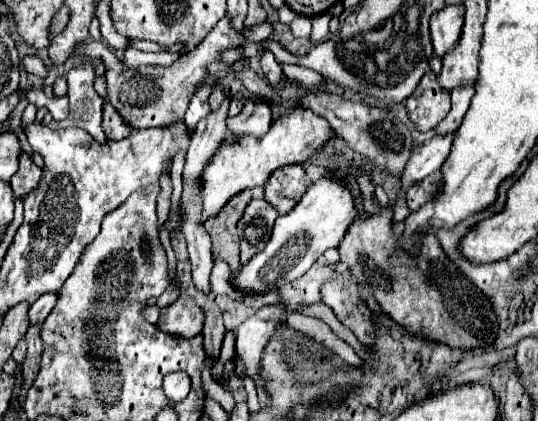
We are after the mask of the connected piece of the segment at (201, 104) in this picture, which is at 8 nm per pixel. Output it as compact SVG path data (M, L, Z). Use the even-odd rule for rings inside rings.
M203 86L203 88L199 88L195 92L193 100L189 102L189 108L185 112L185 124L189 128L195 128L199 124L199 120L203 120L203 118L207 118L211 114L211 108L209 108L209 102L207 102L209 94L211 94L211 88Z

